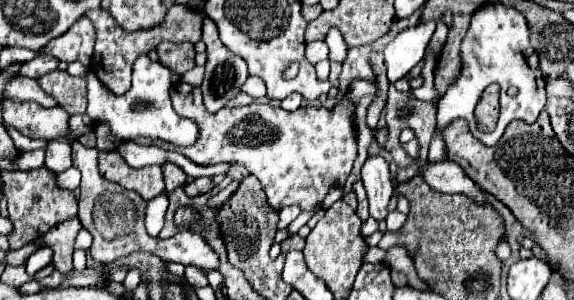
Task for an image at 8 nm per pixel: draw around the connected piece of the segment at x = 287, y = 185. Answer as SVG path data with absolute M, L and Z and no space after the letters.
M177 82L171 86L171 100L175 112L181 112L181 116L199 124L201 140L189 148L177 148L146 137L137 138L135 142L181 152L201 166L239 162L249 170L249 174L259 178L267 200L275 208L297 204L303 210L313 210L323 202L331 188L341 188L351 174L357 156L357 128L355 104L347 98L339 100L331 110L323 106L301 106L295 112L287 112L271 104L249 104L209 114L203 106L201 90L187 82Z

